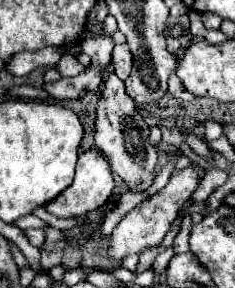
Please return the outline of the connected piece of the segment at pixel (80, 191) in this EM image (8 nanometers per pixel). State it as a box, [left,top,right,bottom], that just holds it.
[47,148,115,218]

